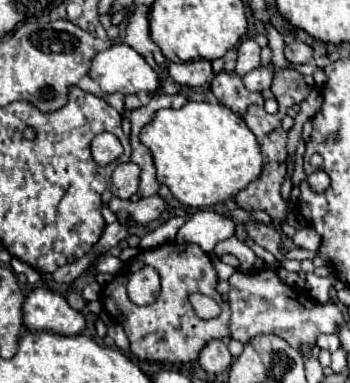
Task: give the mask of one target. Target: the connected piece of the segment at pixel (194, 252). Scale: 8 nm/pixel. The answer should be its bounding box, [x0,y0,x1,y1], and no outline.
[102,243,230,363]

